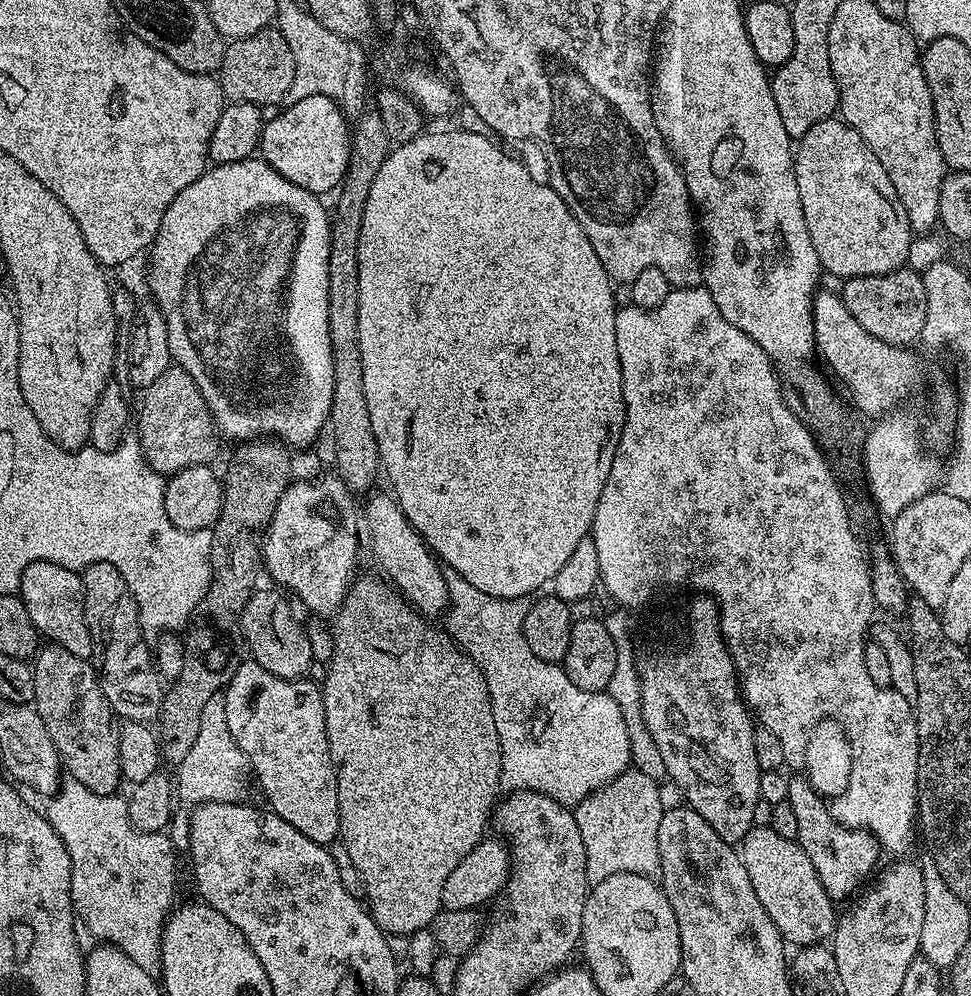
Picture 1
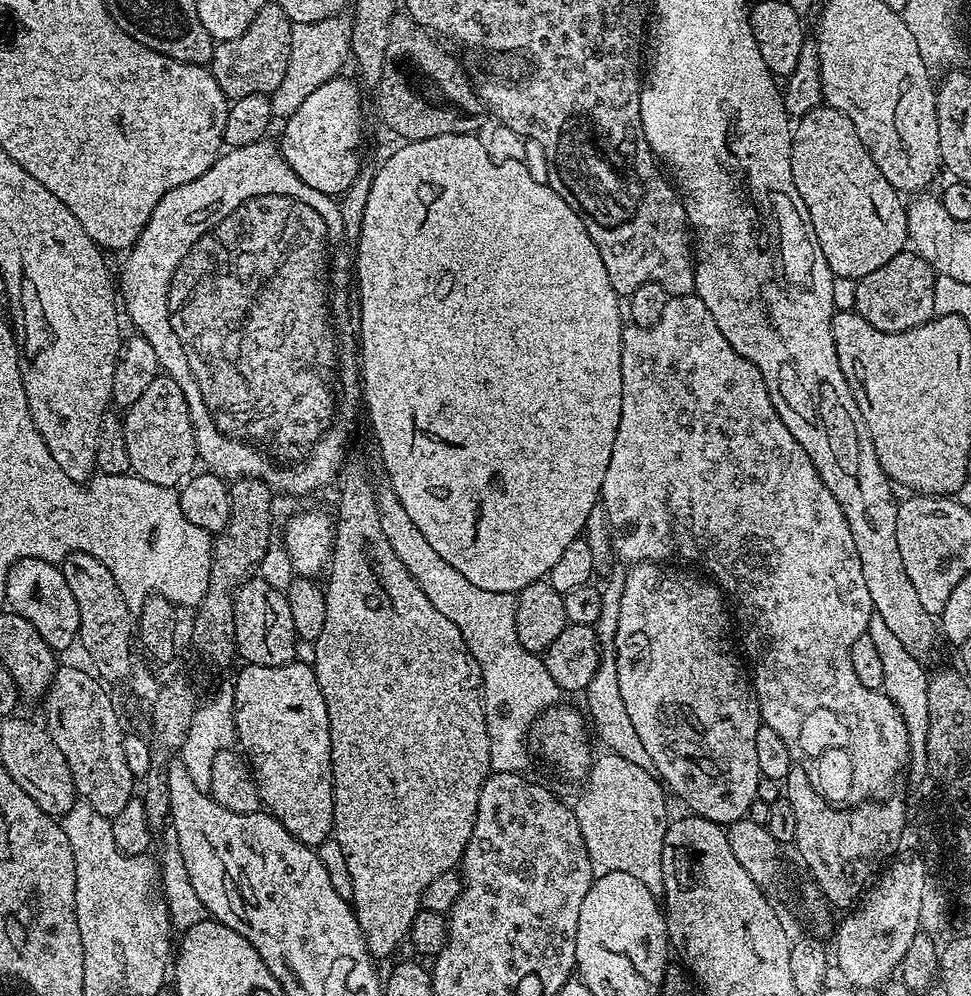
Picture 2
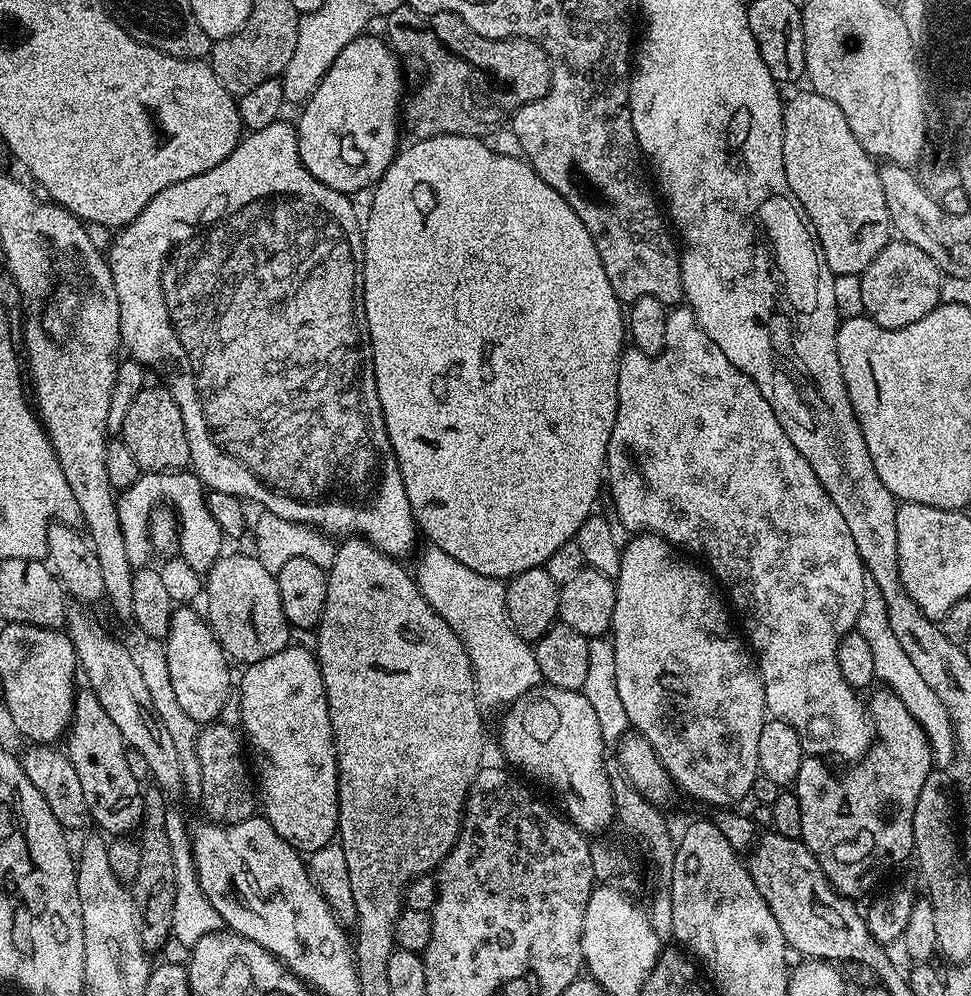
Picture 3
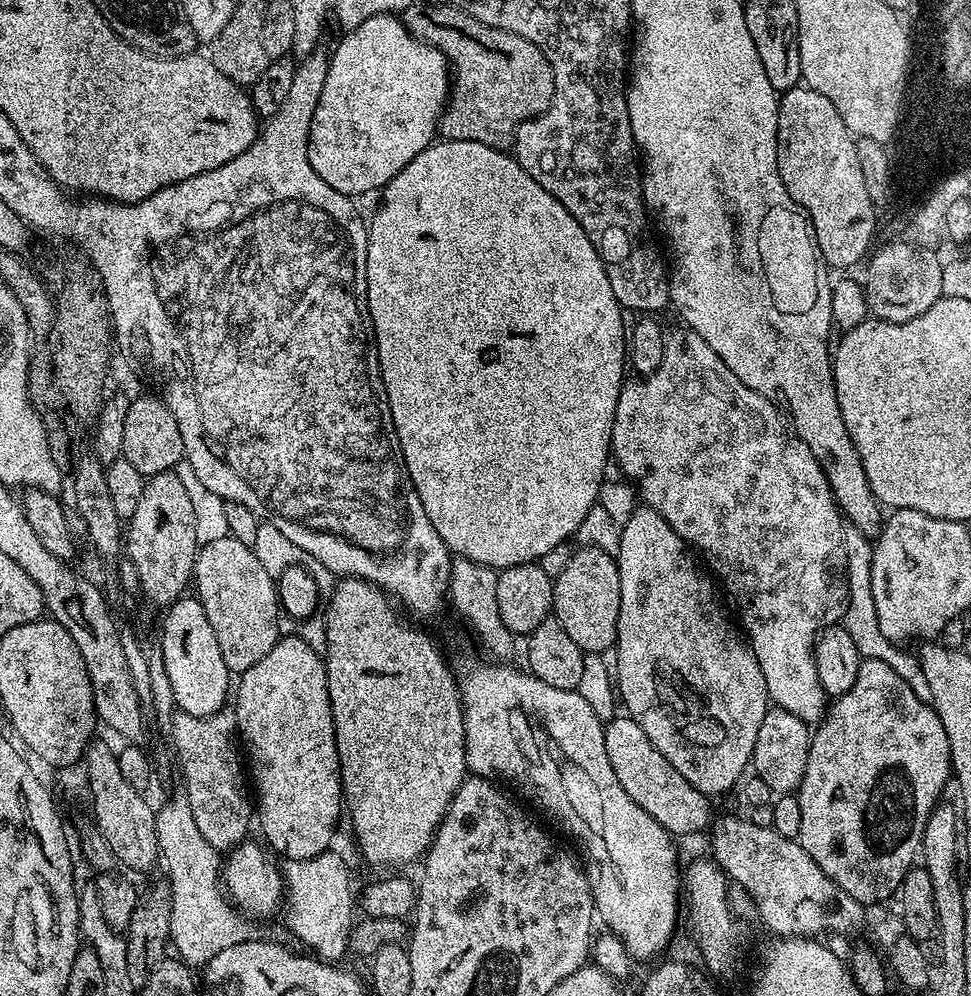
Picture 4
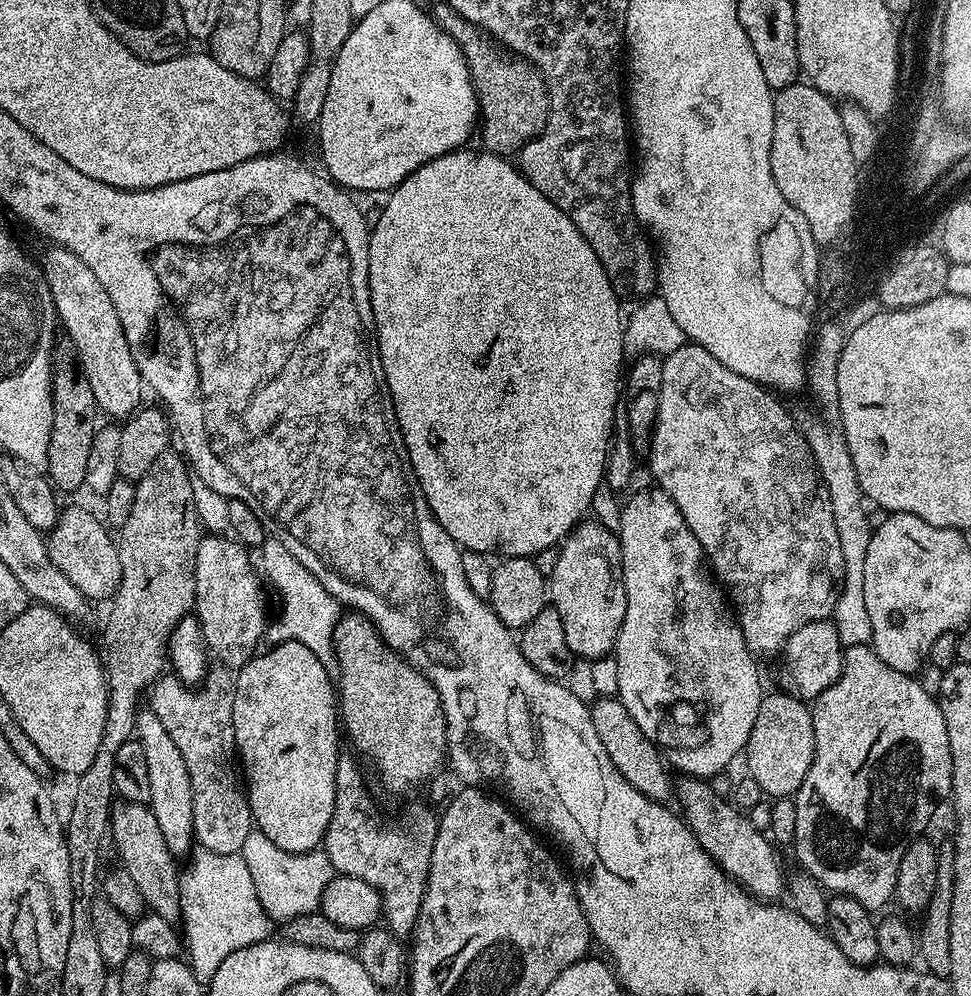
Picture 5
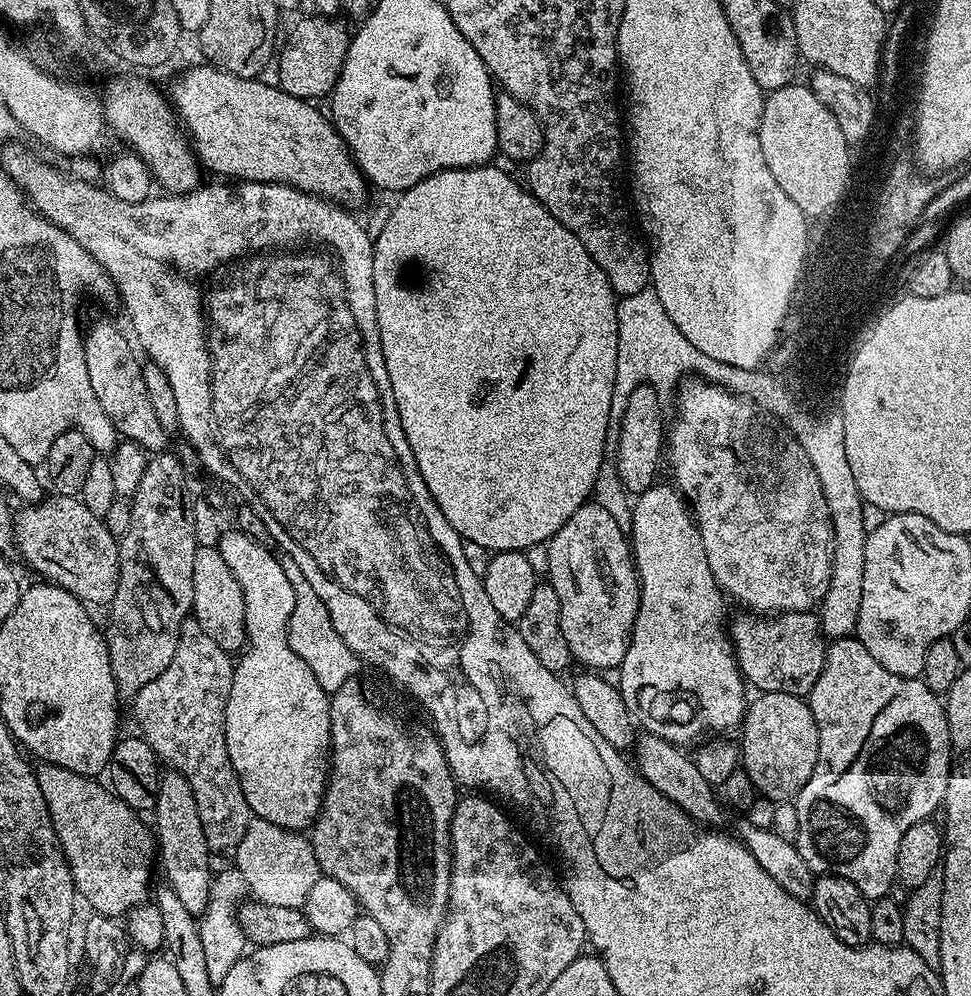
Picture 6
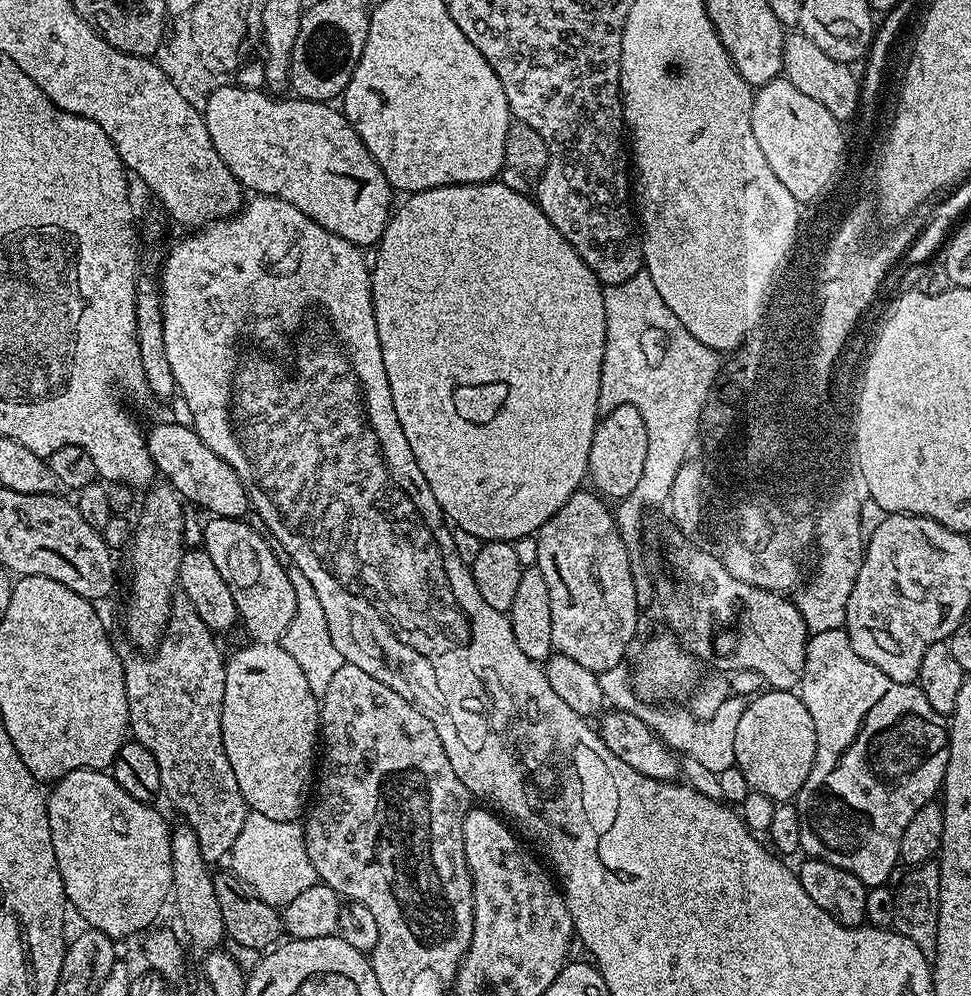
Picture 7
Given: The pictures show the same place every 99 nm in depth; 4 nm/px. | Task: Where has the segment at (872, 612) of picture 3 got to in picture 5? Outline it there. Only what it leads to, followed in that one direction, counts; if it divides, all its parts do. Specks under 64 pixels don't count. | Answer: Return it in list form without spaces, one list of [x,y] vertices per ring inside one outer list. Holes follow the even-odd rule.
[[[820,424],[806,428],[808,445],[816,459],[820,476],[824,479],[826,490],[830,494],[830,510],[834,510],[834,526],[838,526],[838,542],[842,542],[844,559],[844,582],[840,586],[840,597],[830,617],[838,630],[838,638],[845,648],[868,644],[872,639],[870,613],[866,611],[866,589],[862,587],[862,577],[866,570],[866,550],[870,547],[872,527],[868,521],[869,509],[864,508],[866,497],[860,489],[860,483],[850,458],[843,435],[839,431],[831,432]]]

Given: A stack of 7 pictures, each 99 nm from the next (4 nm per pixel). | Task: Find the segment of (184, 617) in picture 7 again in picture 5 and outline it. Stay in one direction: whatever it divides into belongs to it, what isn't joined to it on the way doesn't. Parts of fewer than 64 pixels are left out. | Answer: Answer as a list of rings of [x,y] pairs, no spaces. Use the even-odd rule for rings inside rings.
[[[215,667],[207,669],[207,676],[197,688],[184,684],[175,674],[161,675],[150,689],[150,707],[158,722],[166,726],[170,738],[174,738],[178,750],[182,750],[186,770],[190,770],[195,843],[215,854],[234,855],[243,853],[244,843],[254,830],[254,825],[248,798],[238,775],[238,753],[234,738],[236,682],[229,669]]]

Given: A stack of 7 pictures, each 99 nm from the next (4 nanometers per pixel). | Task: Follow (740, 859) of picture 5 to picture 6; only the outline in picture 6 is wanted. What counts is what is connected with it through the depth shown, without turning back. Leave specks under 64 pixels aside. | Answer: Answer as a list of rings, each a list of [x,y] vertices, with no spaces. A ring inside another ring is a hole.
[[[644,734],[641,737],[641,740],[637,739],[634,744],[636,771],[646,778],[646,782],[650,782],[650,786],[654,786],[654,790],[658,790],[670,802],[678,805],[691,820],[705,826],[719,825],[716,823],[720,820],[721,801],[714,788],[702,778],[695,759],[691,755],[687,756],[684,753],[687,751],[681,745],[671,744],[657,736]]]

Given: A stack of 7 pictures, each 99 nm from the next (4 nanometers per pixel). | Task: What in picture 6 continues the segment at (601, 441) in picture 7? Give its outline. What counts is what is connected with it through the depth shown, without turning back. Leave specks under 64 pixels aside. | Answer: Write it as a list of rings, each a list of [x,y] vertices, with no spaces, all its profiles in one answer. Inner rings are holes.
[[[643,384],[642,386],[638,386],[636,389],[630,393],[628,396],[628,399],[623,401],[622,408],[624,408],[624,413],[621,414],[619,413],[618,416],[618,424],[620,420],[620,437],[617,438],[615,437],[614,440],[614,448],[616,444],[616,476],[618,479],[621,480],[622,483],[625,484],[626,487],[629,488],[630,491],[632,491],[632,494],[639,494],[647,490],[647,488],[651,488],[653,484],[657,483],[658,476],[656,476],[656,471],[659,470],[660,468],[660,460],[662,464],[662,457],[665,455],[666,452],[666,420],[664,424],[664,416],[662,413],[660,413],[660,400],[661,397],[657,395],[655,391],[649,385]]]

